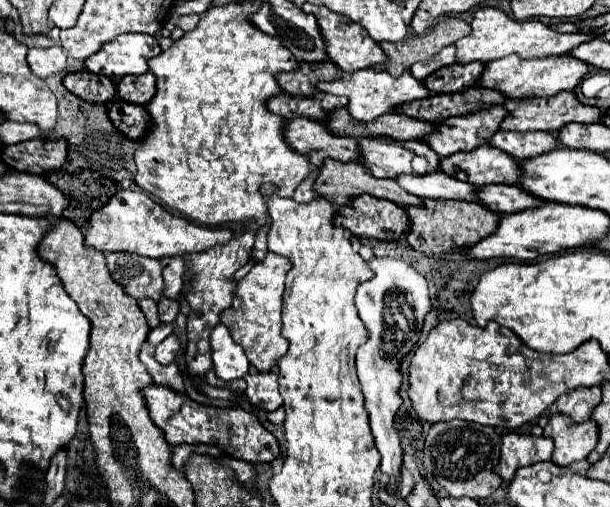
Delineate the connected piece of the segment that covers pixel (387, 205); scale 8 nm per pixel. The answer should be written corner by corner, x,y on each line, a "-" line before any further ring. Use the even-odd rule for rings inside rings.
361,194
335,216
335,226
343,226
357,238
399,240
411,222
407,210
395,202

